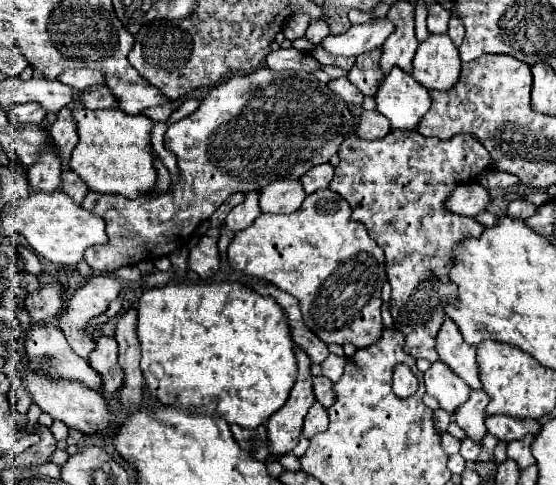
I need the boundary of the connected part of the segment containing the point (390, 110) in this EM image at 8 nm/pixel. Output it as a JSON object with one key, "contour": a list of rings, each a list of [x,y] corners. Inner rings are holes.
{"contour":[[[394,67],[378,85],[376,111],[382,113],[392,129],[410,131],[430,109],[428,89],[418,85],[410,73]]]}

